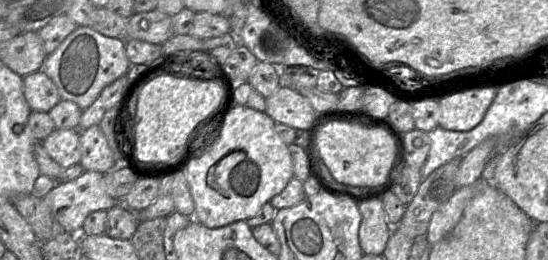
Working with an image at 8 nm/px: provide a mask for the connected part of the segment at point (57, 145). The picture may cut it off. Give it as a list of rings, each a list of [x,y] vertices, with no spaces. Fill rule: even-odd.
[[[55,128],[41,143],[49,156],[63,169],[80,163],[81,144],[78,129]]]

